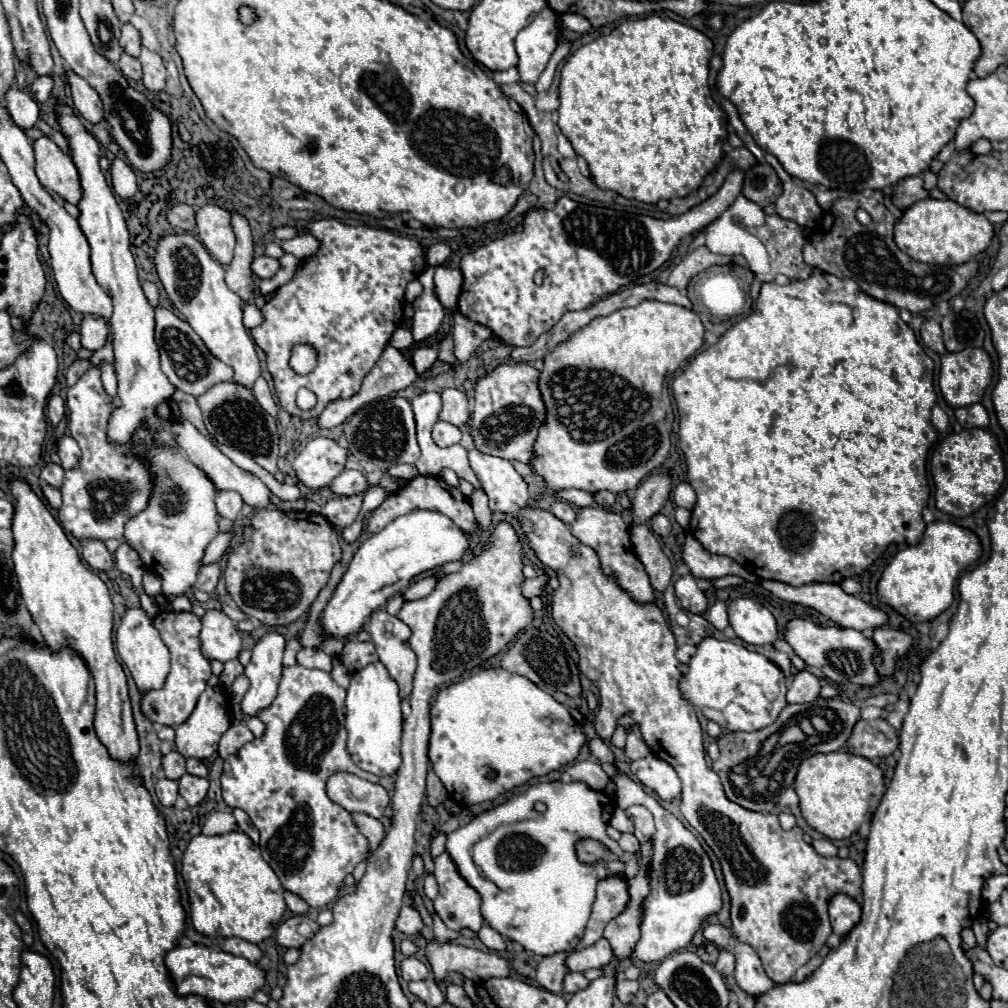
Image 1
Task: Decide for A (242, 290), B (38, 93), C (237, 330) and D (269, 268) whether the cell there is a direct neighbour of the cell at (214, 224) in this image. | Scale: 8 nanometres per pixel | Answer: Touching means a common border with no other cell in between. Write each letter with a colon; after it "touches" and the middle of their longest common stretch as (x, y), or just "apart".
A: touches (234, 238)
B: apart
C: touches (210, 253)
D: apart

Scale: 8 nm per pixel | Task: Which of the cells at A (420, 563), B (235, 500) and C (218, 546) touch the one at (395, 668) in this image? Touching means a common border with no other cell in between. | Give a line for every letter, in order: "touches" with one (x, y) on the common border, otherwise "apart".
A: touches (371, 615)
B: apart
C: apart

